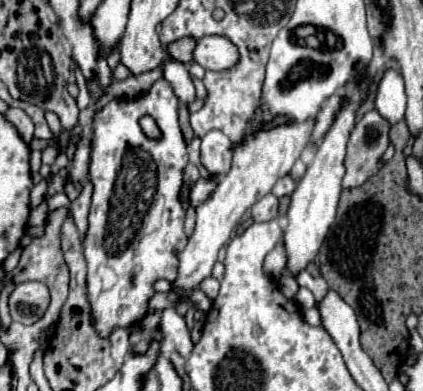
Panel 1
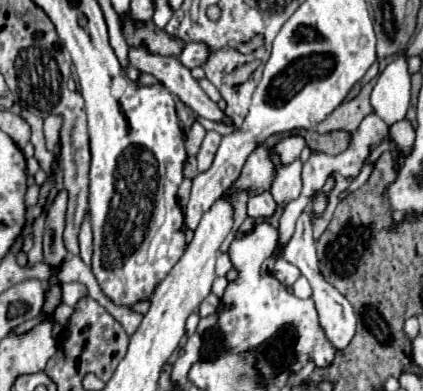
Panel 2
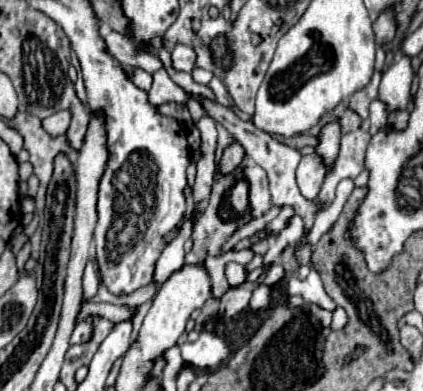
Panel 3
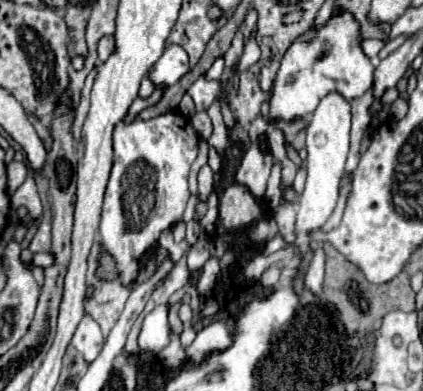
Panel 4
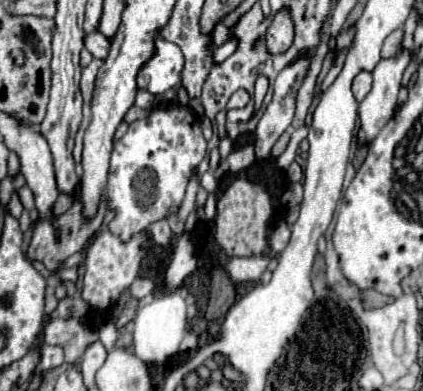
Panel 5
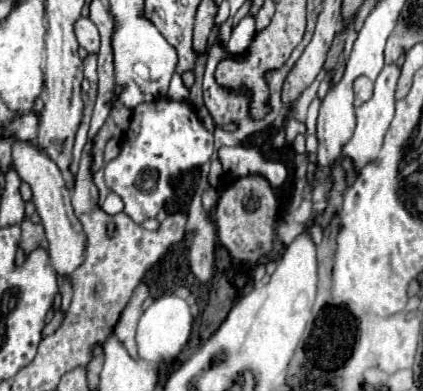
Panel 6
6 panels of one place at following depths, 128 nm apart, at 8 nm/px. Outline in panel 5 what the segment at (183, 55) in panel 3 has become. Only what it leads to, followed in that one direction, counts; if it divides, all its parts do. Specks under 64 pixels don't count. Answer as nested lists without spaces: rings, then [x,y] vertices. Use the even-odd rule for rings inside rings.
[[[160,36],[154,38],[154,48],[156,50],[152,58],[140,68],[136,82],[138,90],[146,90],[154,96],[160,96],[176,86],[184,66],[184,56],[176,44]]]

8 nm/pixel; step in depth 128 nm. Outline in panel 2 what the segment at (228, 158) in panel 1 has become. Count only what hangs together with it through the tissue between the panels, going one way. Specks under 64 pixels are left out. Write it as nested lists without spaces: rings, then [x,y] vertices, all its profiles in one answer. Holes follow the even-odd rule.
[[[206,132],[206,138],[200,146],[200,152],[198,152],[198,170],[200,172],[206,172],[210,166],[212,166],[212,160],[214,160],[214,154],[218,150],[218,144],[220,144],[220,134],[218,132]]]

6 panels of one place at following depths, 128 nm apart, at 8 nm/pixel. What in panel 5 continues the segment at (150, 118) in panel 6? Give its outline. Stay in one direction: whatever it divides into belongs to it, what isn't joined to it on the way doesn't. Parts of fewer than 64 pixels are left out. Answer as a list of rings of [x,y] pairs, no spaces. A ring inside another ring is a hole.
[[[182,104],[154,108],[146,118],[128,126],[128,132],[114,144],[110,158],[110,172],[106,182],[108,206],[116,210],[110,230],[128,240],[152,222],[174,214],[184,198],[186,184],[196,166],[206,158],[208,142],[190,112]]]

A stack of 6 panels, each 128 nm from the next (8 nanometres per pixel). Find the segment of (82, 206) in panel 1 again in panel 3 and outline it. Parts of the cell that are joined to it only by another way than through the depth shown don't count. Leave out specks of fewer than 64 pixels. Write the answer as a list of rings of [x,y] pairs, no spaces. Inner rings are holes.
[[[90,260],[90,262],[88,262],[88,268],[84,270],[84,300],[86,300],[86,302],[96,296],[98,286],[100,286],[100,280],[98,280],[98,274],[96,274],[96,266],[94,266],[94,262]]]

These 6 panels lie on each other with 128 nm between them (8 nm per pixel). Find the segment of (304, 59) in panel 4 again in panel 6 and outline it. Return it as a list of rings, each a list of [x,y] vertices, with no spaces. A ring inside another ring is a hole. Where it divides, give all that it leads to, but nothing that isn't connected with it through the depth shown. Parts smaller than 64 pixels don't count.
[[[360,76],[354,80],[354,94],[356,94],[356,100],[354,100],[354,106],[360,106],[362,102],[370,100],[372,96],[372,88],[374,88],[374,82],[366,76]]]

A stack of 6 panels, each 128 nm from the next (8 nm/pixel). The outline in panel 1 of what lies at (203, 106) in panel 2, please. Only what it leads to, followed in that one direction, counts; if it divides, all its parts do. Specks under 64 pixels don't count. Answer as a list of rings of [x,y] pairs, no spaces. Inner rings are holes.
[[[166,60],[162,72],[164,72],[166,82],[172,86],[174,94],[178,96],[180,102],[190,104],[196,100],[196,90],[194,90],[194,84],[192,84],[192,78],[190,78],[186,64],[182,64],[178,60]]]

